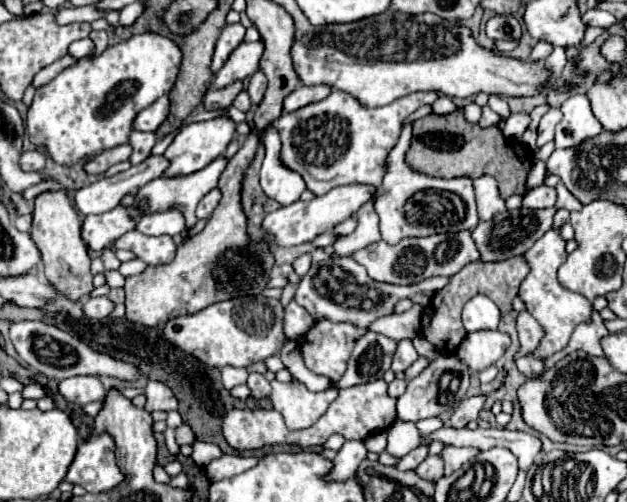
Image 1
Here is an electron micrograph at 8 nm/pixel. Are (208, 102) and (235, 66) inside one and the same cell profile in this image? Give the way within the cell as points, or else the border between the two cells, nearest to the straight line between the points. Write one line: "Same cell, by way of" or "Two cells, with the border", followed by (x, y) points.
Two cells, with the border (212, 87), (222, 90), (223, 88), (229, 87), (231, 84), (241, 81)

